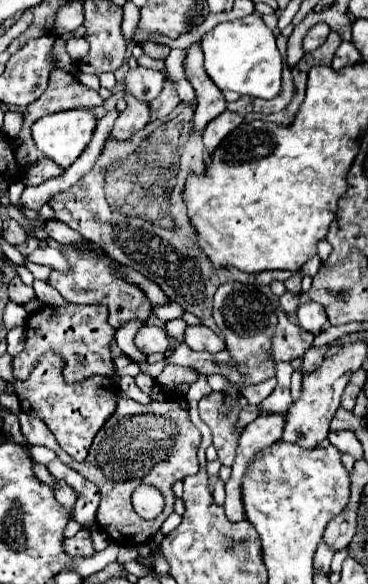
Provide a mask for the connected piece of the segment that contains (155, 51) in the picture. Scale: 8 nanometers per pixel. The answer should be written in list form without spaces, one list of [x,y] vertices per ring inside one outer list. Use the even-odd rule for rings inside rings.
[[[142,43],[142,51],[154,59],[166,59],[166,55],[170,53],[170,47],[168,45],[158,45],[158,43]]]

